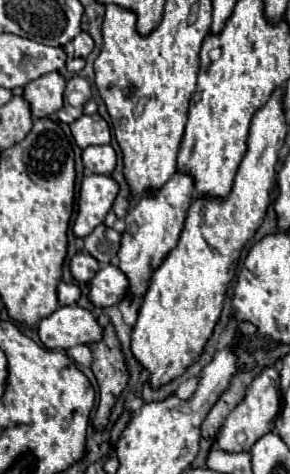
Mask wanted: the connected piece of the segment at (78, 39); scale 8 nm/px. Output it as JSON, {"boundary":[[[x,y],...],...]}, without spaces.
{"boundary":[[[82,31],[80,35],[76,35],[76,37],[74,37],[68,45],[64,45],[62,49],[66,51],[68,57],[88,57],[88,53],[92,51],[92,47],[94,47],[92,37]]]}

